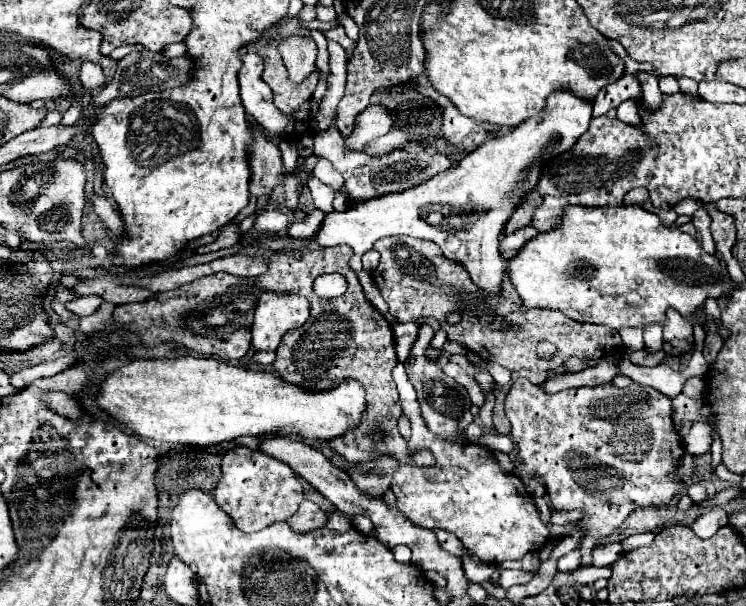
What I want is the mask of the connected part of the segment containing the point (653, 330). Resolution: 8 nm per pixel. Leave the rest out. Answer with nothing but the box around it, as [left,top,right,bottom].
[644,324,662,352]

